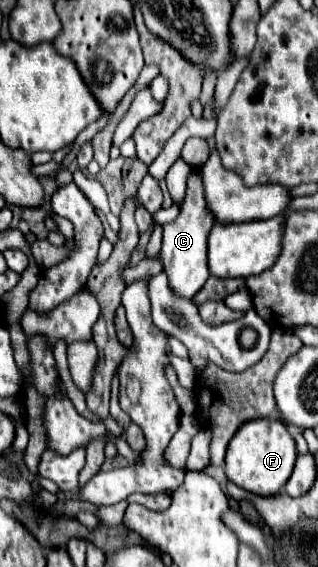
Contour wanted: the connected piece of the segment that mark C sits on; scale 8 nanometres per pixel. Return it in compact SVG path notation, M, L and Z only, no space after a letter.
M193 169L187 179L187 197L181 205L181 213L175 221L163 225L163 249L159 259L163 261L165 273L169 277L171 289L181 297L193 297L207 281L207 235L215 223L211 211L207 211L207 201L203 195L201 169Z

